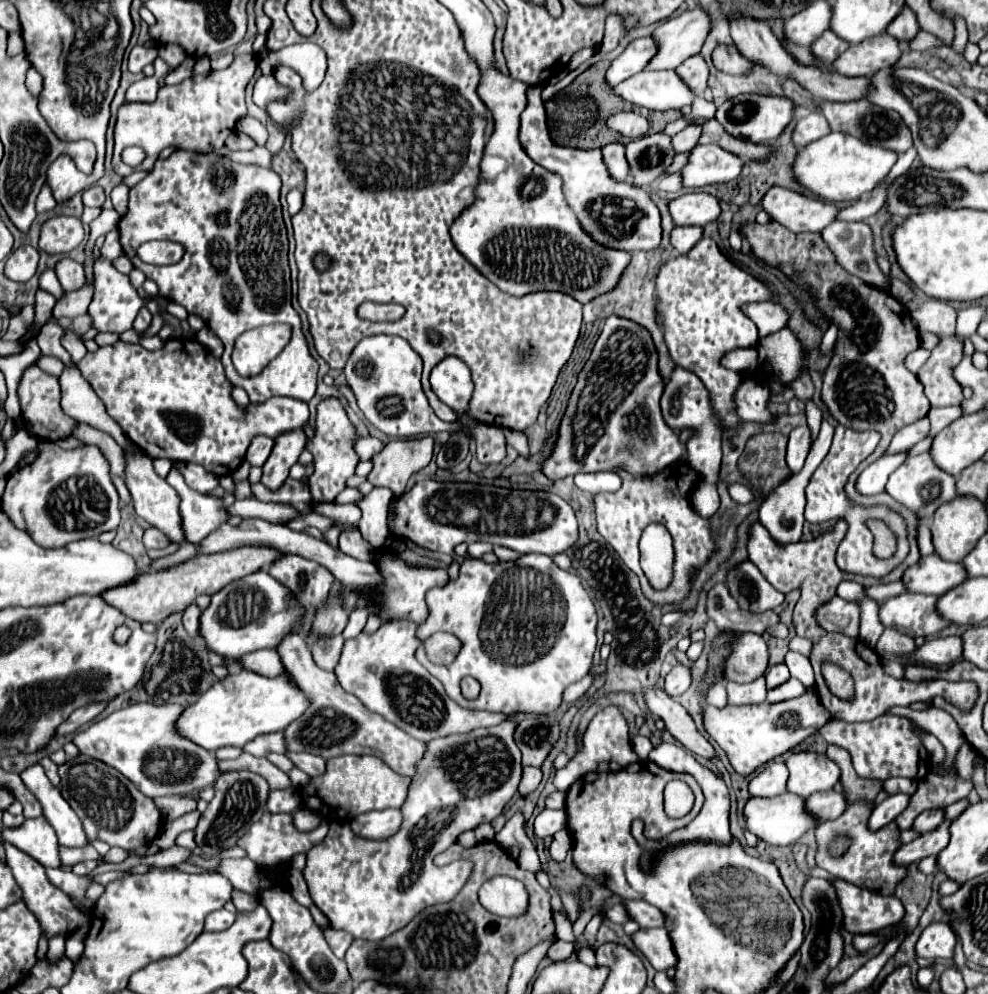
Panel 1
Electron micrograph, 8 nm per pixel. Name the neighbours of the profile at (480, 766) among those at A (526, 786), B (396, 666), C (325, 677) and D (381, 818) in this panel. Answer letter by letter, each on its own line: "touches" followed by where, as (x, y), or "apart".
A: touches (520, 778)
B: touches (467, 732)
C: touches (418, 759)
D: touches (380, 839)

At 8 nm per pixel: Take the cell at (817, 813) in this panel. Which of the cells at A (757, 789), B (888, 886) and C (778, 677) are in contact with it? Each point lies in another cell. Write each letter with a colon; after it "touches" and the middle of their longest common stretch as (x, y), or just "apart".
A: apart
B: touches (833, 819)
C: apart

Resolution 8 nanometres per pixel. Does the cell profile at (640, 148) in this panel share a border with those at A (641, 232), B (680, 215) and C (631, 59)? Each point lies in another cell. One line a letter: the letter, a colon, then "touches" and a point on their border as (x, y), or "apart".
A: touches (635, 184)
B: apart
C: apart

